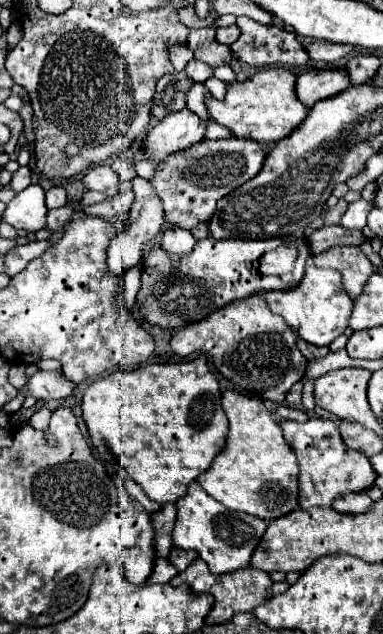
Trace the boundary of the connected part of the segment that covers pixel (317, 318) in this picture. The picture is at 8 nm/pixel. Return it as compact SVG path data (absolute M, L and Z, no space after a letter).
M312 264L306 268L304 278L296 288L266 292L264 300L270 306L270 310L282 316L302 340L314 346L328 346L334 338L344 334L352 312L352 304L354 304L342 288L340 272L334 272L330 268L318 268Z

